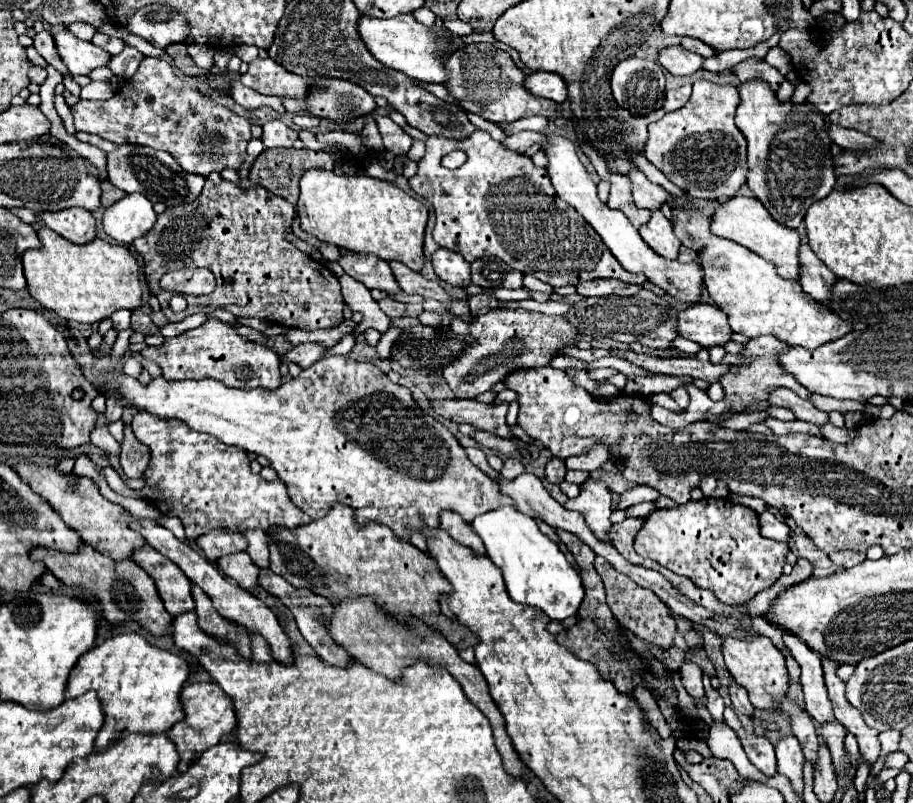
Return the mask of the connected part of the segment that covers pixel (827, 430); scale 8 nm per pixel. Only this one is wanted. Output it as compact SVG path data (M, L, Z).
M827 422L827 424L819 426L819 428L821 428L821 434L827 440L831 440L831 442L839 442L841 444L841 442L847 442L847 440L853 438L853 430L849 430L849 428L837 428L831 422Z

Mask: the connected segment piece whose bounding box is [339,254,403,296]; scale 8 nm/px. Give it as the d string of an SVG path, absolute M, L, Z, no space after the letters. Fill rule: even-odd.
M343 254L339 258L341 268L355 280L363 282L369 290L379 288L395 296L403 292L385 260L379 260L373 254Z

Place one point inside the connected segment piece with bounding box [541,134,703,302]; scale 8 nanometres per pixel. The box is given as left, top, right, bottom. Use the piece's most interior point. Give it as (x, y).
(573, 184)

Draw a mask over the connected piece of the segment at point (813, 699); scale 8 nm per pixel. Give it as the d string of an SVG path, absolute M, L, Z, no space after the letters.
M781 630L783 642L789 648L791 656L799 662L801 666L801 684L805 692L805 710L817 720L817 722L827 722L833 718L833 708L827 696L827 688L823 682L823 672L821 672L821 656L813 652L797 634L789 630Z

